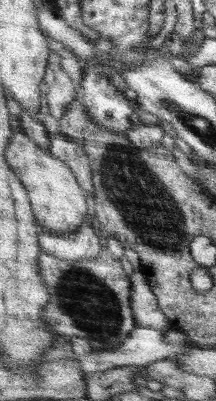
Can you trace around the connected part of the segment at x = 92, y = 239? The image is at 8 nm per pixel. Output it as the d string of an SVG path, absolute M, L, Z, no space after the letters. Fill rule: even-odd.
M83 224L78 231L67 235L44 232L44 236L40 236L40 244L44 244L46 254L62 260L93 259L101 251L100 238L90 224Z

